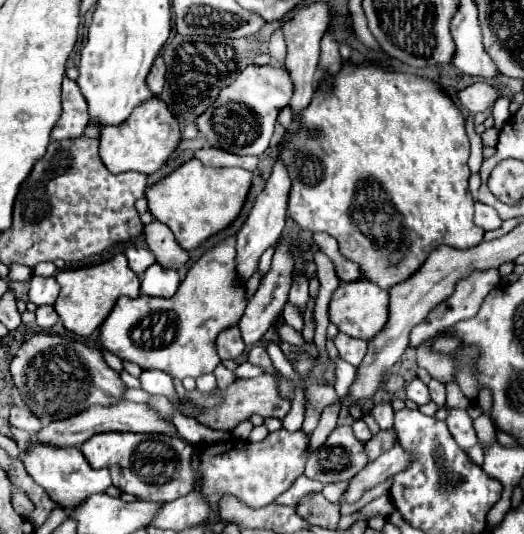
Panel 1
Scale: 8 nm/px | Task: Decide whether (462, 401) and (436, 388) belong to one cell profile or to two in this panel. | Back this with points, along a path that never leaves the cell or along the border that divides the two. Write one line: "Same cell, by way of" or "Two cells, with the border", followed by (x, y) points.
Two cells, with the border (445, 406), (447, 400), (446, 385)

